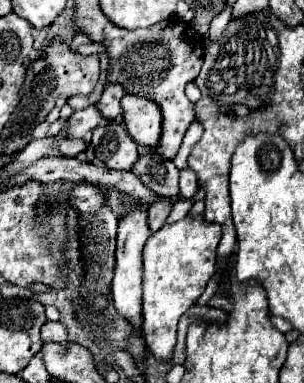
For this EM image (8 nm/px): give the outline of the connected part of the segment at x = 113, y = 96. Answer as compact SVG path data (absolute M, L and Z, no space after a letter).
M113 83L113 85L107 85L97 107L99 107L99 113L103 115L103 119L111 121L111 119L117 119L121 115L121 97L125 95L125 89L119 85L119 83Z

